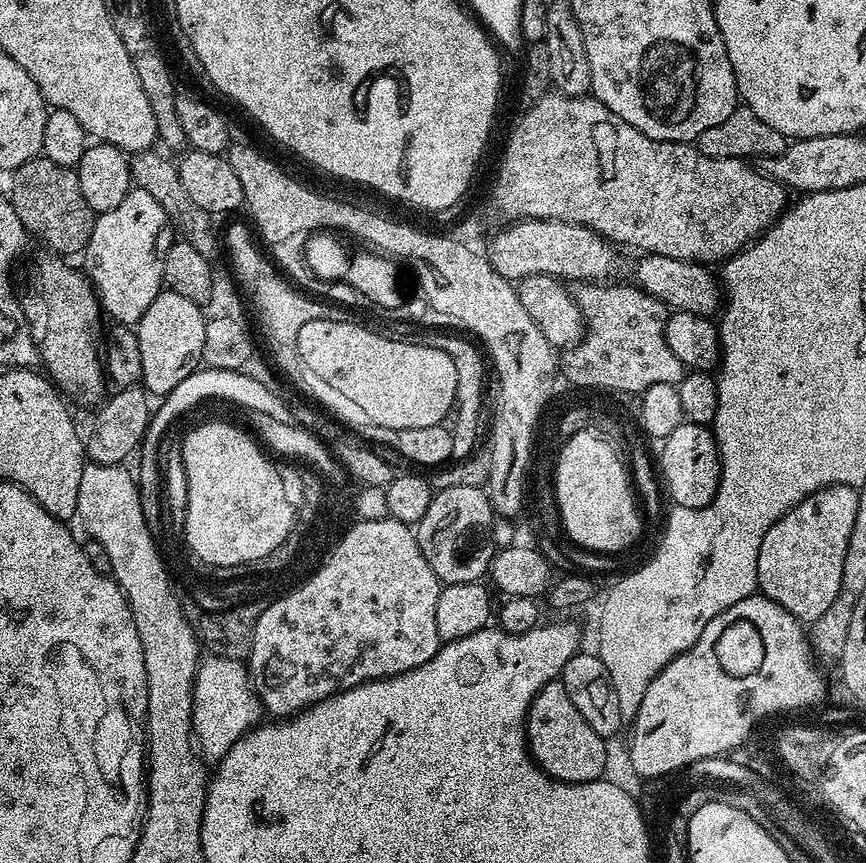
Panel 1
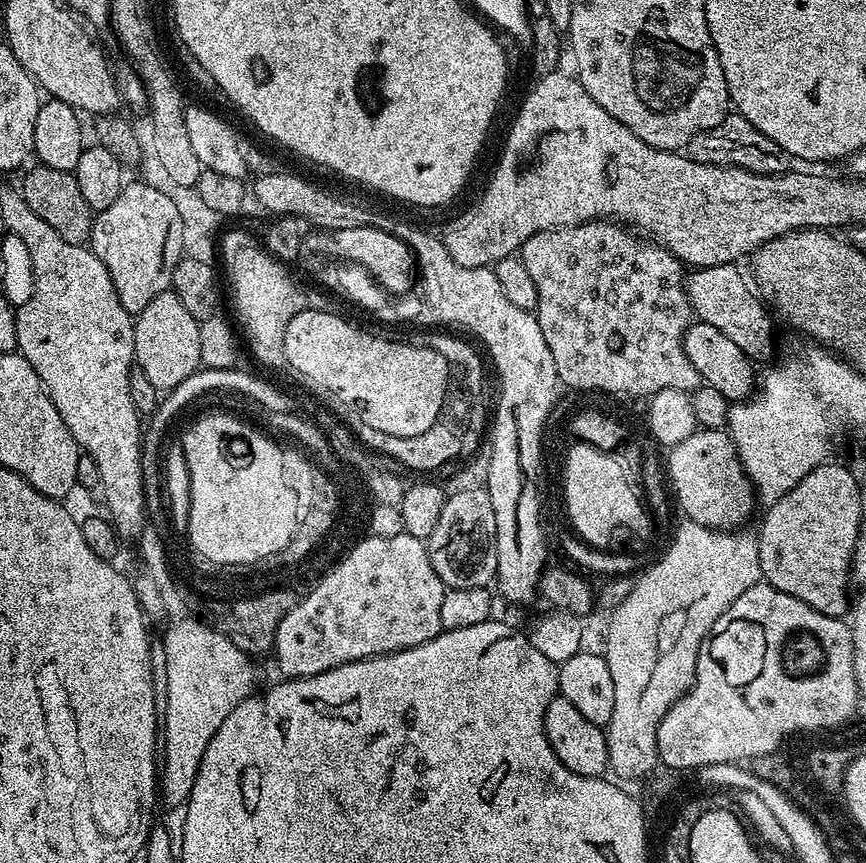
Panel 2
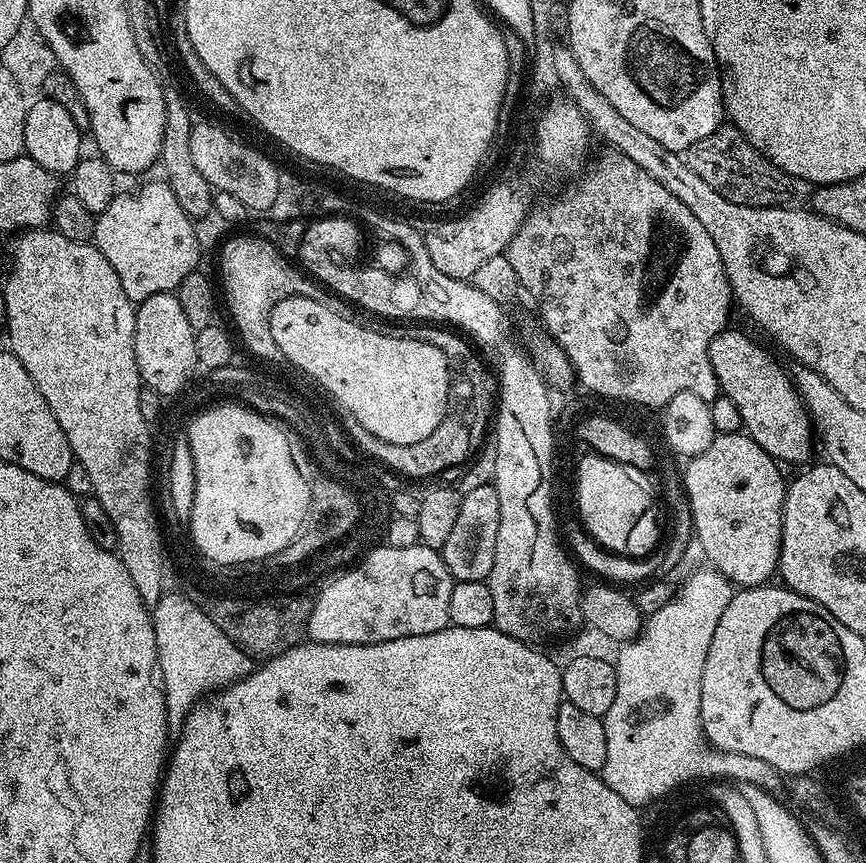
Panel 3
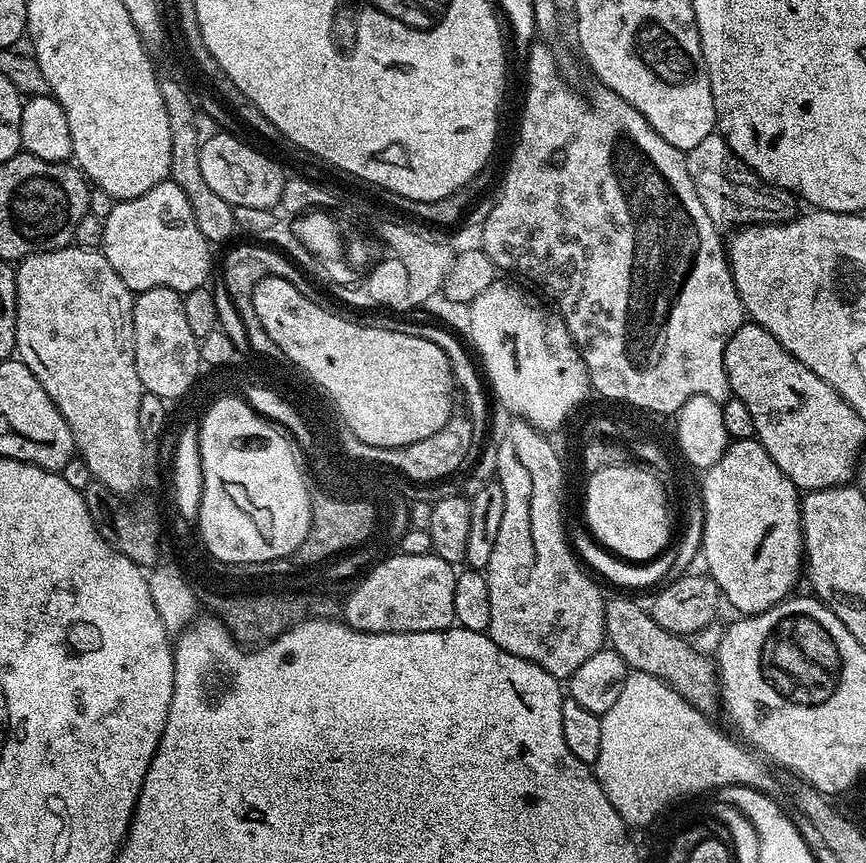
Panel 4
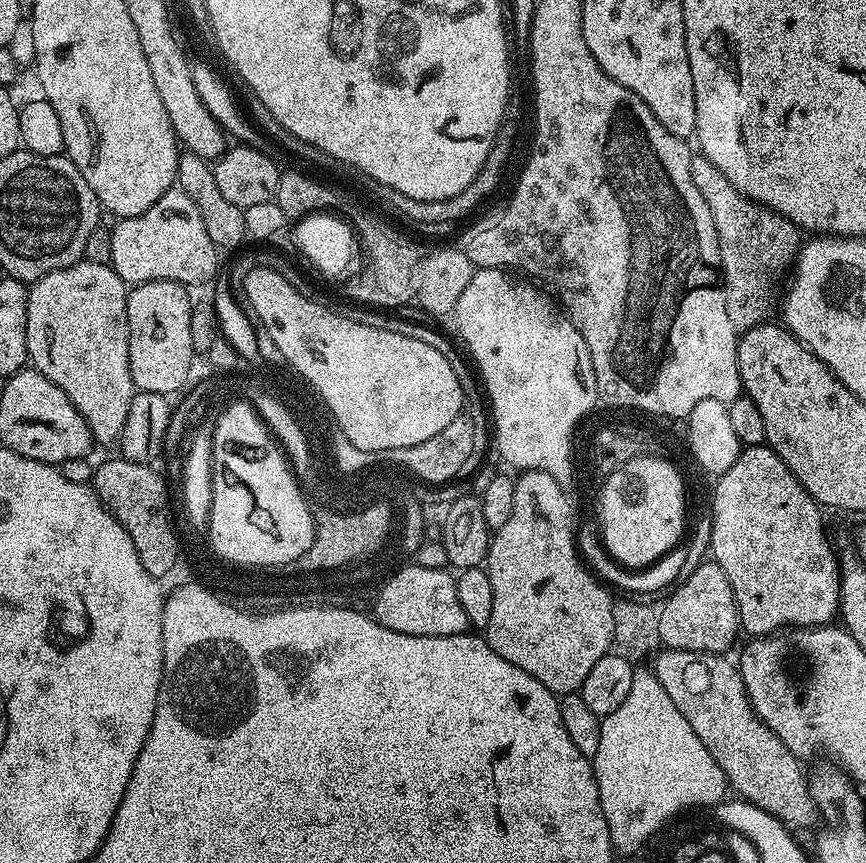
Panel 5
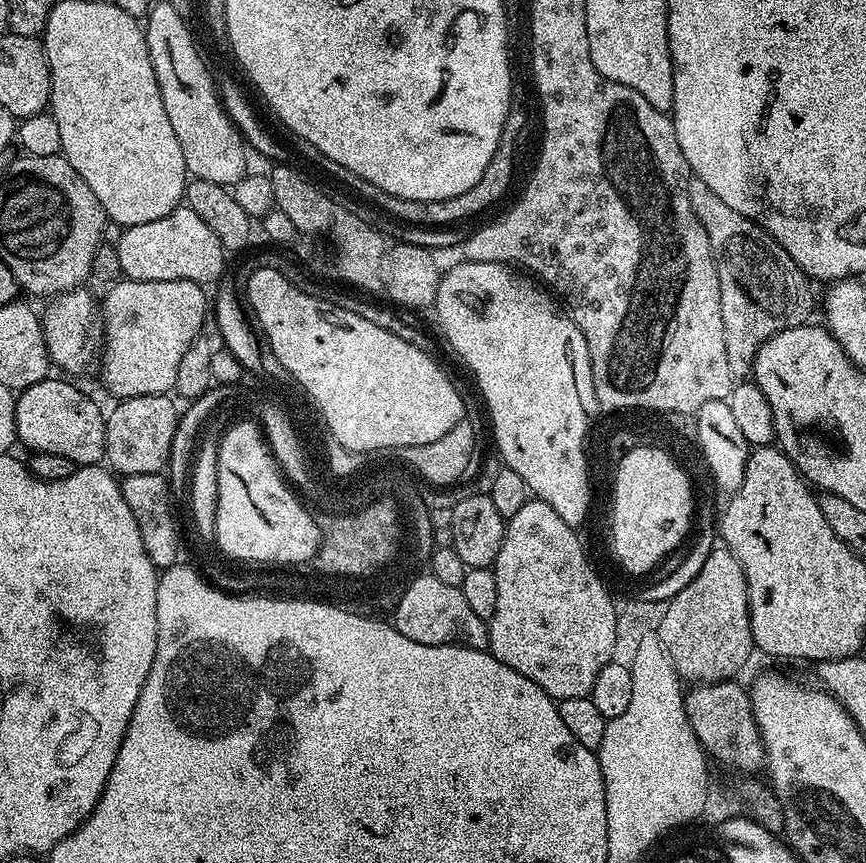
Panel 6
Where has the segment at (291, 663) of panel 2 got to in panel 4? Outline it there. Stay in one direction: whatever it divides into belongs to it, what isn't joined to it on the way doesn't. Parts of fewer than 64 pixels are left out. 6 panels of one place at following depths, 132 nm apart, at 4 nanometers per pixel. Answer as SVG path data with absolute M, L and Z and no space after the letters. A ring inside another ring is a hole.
M434 554L395 555L376 562L372 580L343 604L343 623L359 632L440 632L453 627L457 569Z

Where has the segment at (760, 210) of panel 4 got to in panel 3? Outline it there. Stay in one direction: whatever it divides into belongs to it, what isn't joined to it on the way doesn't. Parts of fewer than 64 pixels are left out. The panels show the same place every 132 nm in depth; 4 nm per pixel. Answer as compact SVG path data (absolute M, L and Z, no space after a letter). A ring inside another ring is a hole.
M731 122L721 123L714 134L706 134L706 138L694 142L694 146L690 146L682 155L688 161L690 170L694 170L694 174L698 174L706 186L718 190L718 194L730 202L755 208L775 208L789 203L788 195L793 187L789 176L781 168L775 168Z

